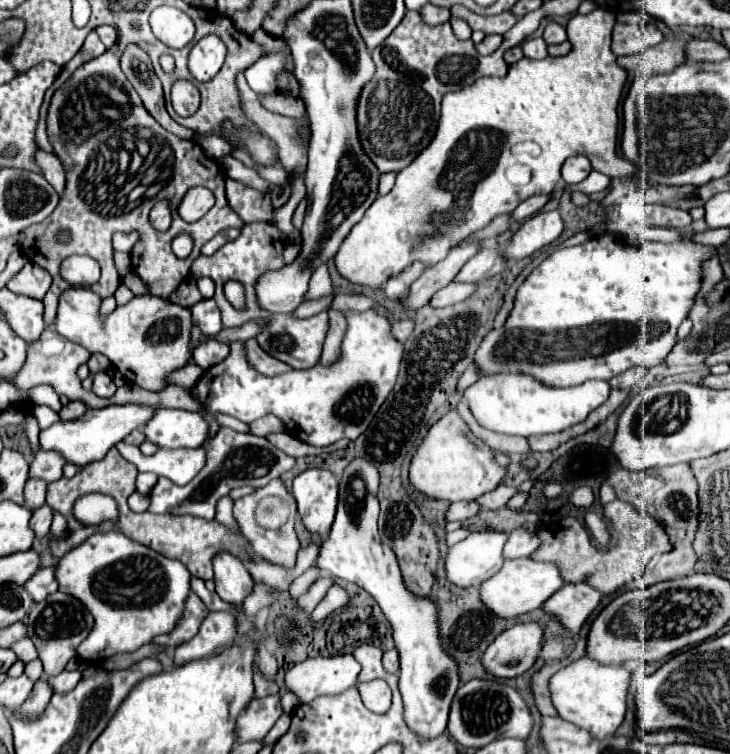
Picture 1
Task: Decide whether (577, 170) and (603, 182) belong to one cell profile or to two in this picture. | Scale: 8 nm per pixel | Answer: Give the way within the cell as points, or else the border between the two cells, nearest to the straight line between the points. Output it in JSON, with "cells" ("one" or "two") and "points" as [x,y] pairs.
{"cells":"two","points":[[563,184],[578,184],[582,182],[584,178],[587,178],[588,174],[590,174],[590,172],[593,169]]}

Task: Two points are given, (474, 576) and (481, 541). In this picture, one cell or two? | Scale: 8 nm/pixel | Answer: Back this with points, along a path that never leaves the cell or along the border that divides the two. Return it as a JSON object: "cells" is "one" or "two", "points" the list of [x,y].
{"cells":"one","points":[[477,559]]}

